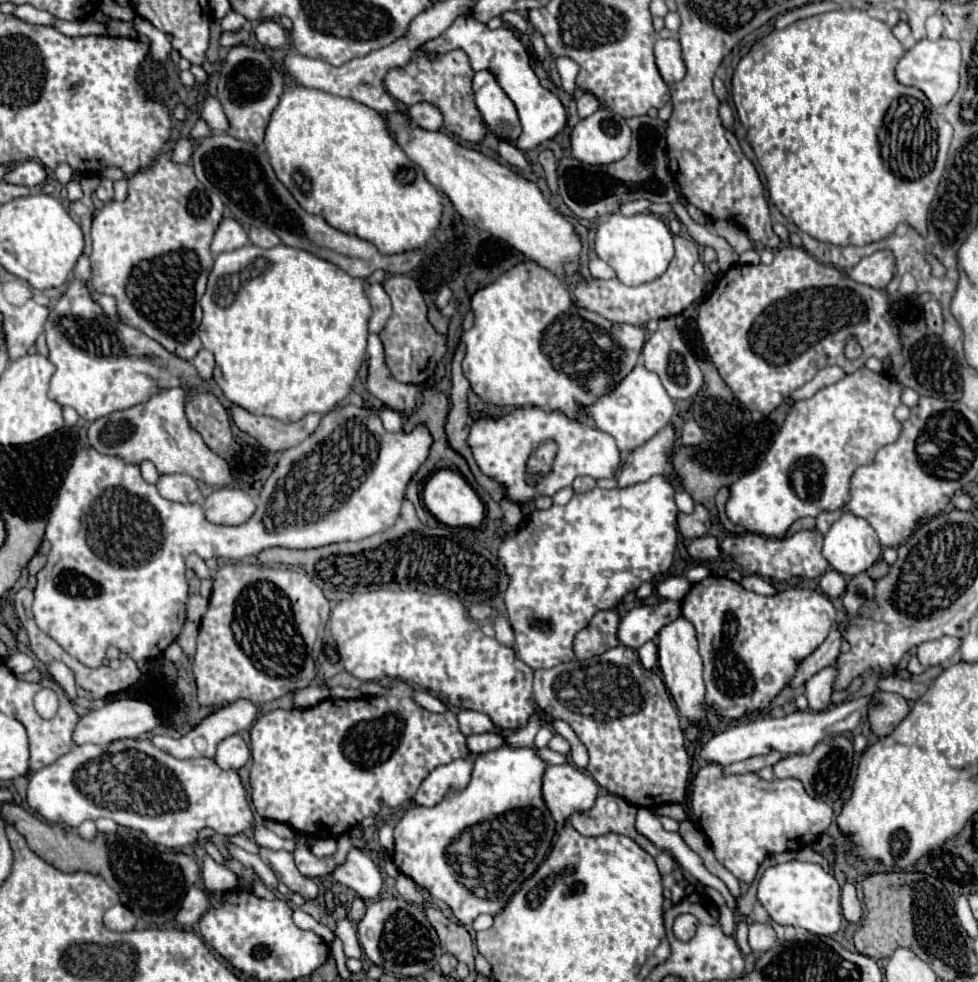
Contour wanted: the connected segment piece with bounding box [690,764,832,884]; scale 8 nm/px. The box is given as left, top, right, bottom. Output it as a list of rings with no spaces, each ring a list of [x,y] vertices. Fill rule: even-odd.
[[[718,764],[700,768],[690,804],[692,822],[702,826],[718,862],[746,884],[752,884],[764,856],[810,846],[832,822],[832,808],[810,798],[802,782],[794,778],[766,782],[752,772],[722,776],[722,766]]]

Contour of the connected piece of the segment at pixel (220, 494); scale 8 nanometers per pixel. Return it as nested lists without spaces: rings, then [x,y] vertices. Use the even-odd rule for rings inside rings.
[[[218,488],[202,502],[202,508],[208,522],[238,526],[254,514],[256,504],[240,488]]]

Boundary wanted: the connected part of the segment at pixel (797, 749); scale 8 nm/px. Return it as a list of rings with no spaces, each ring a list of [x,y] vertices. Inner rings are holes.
[[[858,698],[854,702],[842,702],[830,707],[826,712],[792,712],[782,718],[760,718],[752,720],[740,726],[732,726],[716,736],[710,738],[710,742],[700,750],[700,756],[718,762],[718,764],[732,764],[738,760],[746,760],[760,754],[770,754],[778,750],[784,756],[790,754],[808,754],[826,734],[841,734],[850,732],[856,728],[860,718],[866,714],[870,704],[870,698]]]

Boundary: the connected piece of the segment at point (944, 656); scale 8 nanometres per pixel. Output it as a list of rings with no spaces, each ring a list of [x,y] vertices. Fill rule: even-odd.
[[[942,636],[938,640],[928,640],[928,642],[922,642],[918,646],[918,660],[924,668],[928,666],[936,666],[936,664],[944,664],[946,660],[950,660],[956,650],[960,646],[960,640],[958,638],[952,638],[952,636]]]

